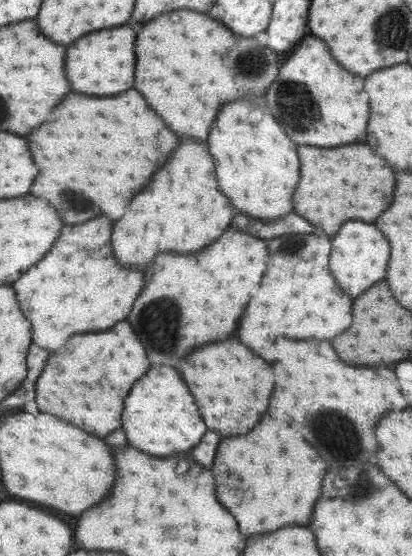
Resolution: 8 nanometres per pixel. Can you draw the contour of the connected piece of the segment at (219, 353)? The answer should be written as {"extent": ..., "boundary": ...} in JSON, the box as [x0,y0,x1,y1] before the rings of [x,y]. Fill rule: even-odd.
{"extent":[178,338,274,436],"boundary":[[[230,338],[230,342],[212,342],[194,350],[186,362],[180,362],[178,370],[186,374],[190,390],[198,394],[198,406],[202,406],[206,426],[216,430],[220,436],[246,434],[250,428],[254,428],[260,416],[266,412],[270,394],[274,390],[274,374],[270,364],[258,358],[236,338]]]}

